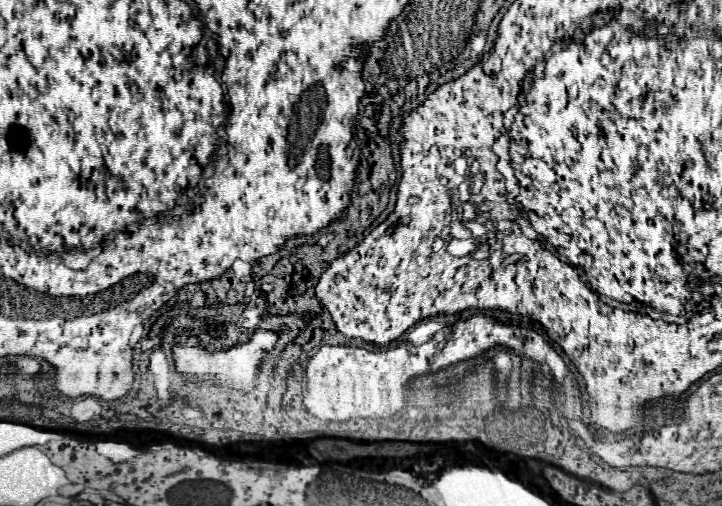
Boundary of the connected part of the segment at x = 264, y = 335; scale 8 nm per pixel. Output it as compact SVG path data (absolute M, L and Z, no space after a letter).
M256 330L256 334L248 340L248 344L242 346L234 346L226 352L206 352L198 346L198 340L182 334L176 338L176 346L174 346L174 360L176 360L176 368L182 374L188 376L196 376L196 378L204 378L204 376L214 376L218 378L218 382L228 382L234 388L250 388L254 382L254 376L258 374L258 366L262 364L262 358L268 350L274 348L276 344L276 334L274 332L266 332L266 330Z

